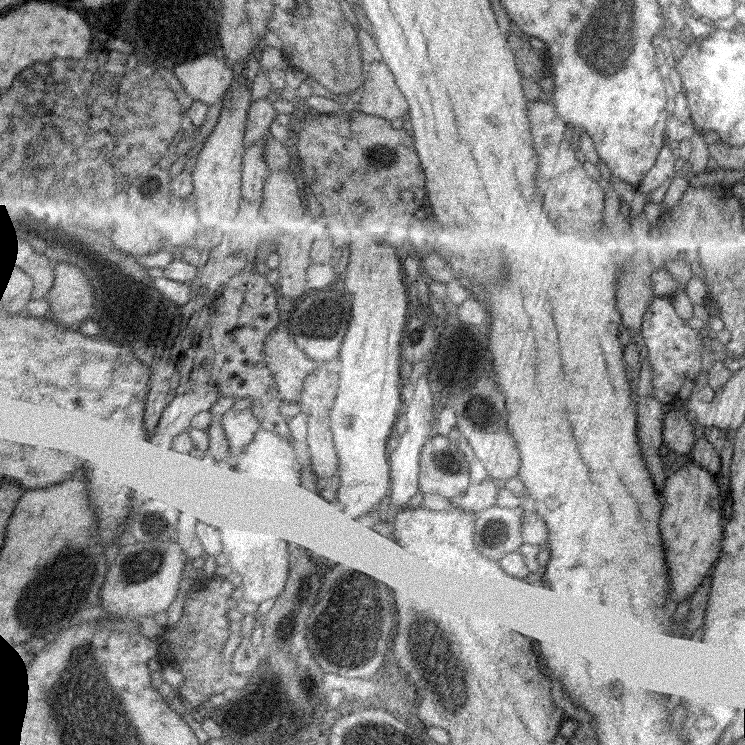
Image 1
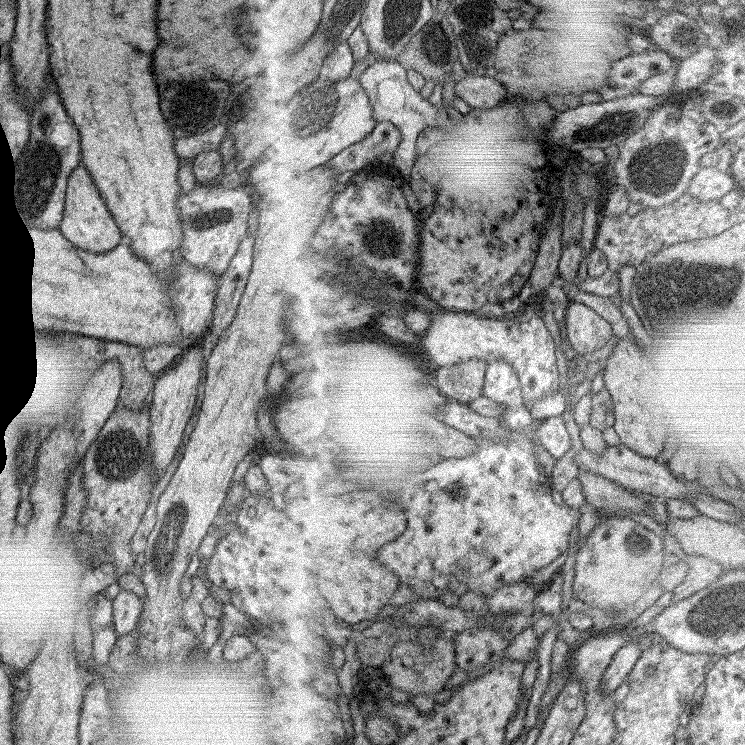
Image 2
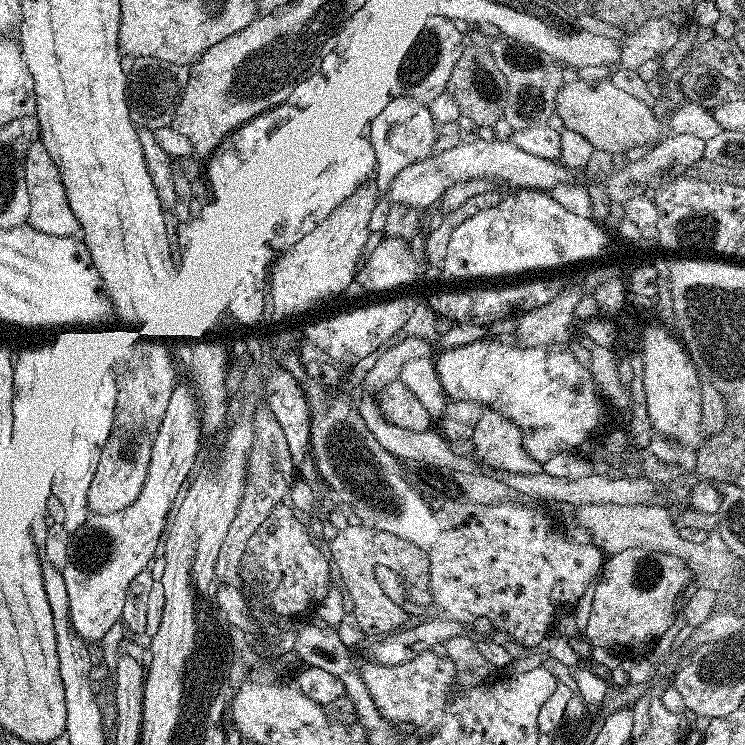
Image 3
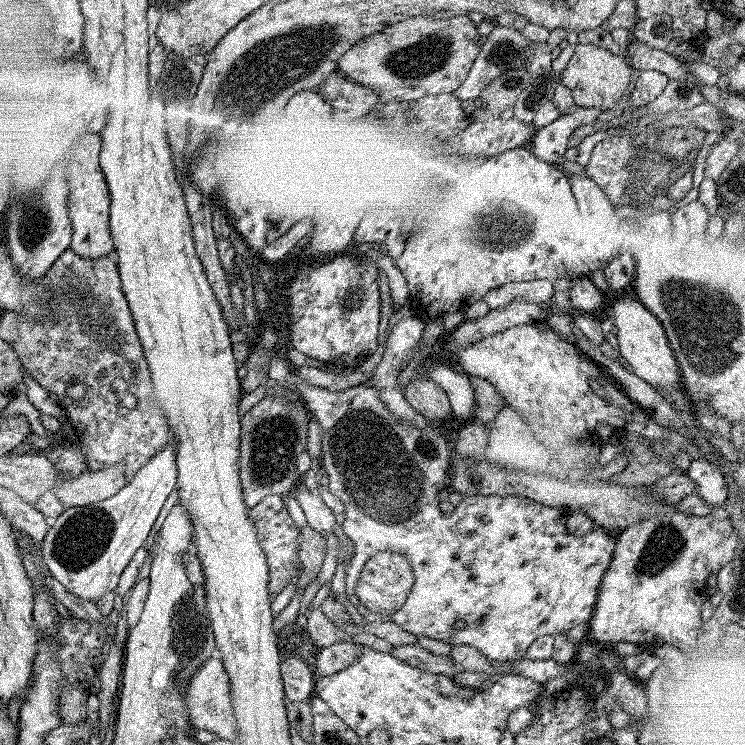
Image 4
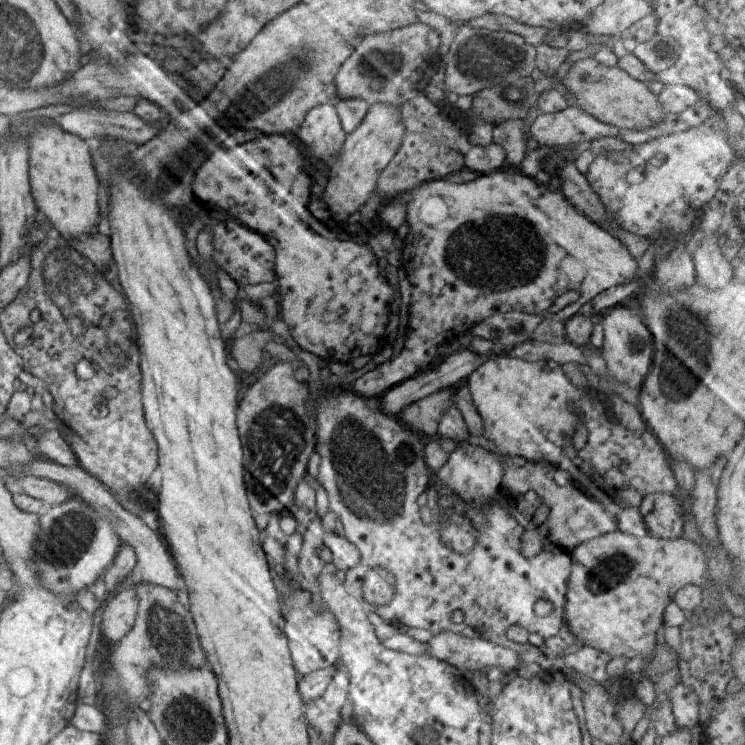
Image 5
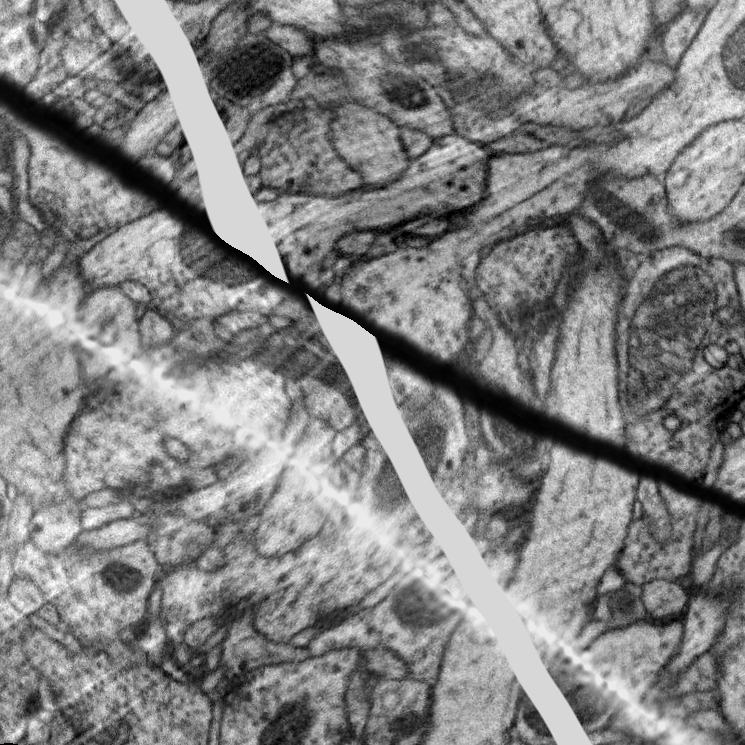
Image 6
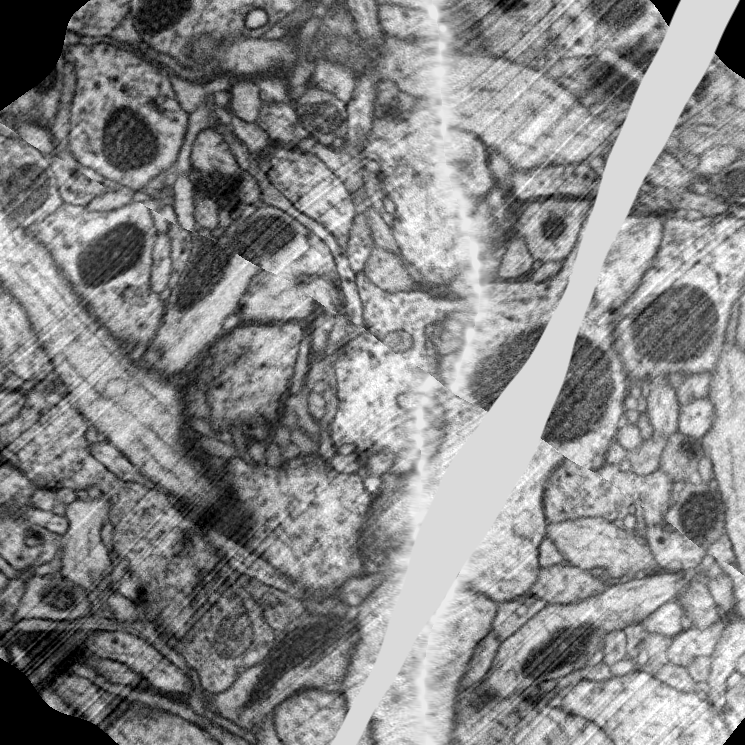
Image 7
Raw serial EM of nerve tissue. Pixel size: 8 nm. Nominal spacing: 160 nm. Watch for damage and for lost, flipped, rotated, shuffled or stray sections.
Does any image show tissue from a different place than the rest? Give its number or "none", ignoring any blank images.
1

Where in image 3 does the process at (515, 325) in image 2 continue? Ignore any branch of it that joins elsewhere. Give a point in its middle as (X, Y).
(541, 388)

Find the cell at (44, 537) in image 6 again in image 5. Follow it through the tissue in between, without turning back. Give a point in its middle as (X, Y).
(662, 514)

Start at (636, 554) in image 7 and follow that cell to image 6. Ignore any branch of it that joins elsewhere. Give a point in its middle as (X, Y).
(365, 138)

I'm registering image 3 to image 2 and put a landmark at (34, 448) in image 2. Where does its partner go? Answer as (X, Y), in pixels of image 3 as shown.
(2, 386)

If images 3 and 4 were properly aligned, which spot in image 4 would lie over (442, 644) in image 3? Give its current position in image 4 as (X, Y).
(396, 650)

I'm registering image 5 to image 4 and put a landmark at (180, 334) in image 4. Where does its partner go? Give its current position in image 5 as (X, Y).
(172, 313)

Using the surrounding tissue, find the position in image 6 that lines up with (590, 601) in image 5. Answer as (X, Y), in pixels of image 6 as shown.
(128, 599)

